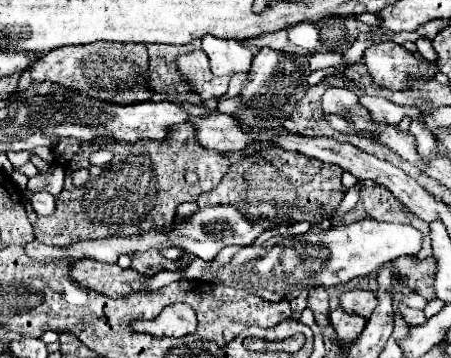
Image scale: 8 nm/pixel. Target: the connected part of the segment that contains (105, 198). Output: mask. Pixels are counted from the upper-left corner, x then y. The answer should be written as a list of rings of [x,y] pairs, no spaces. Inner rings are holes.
[[[184,123],[180,127],[172,129],[172,135],[166,141],[140,141],[140,143],[118,143],[112,145],[112,165],[94,167],[90,169],[90,179],[82,187],[74,187],[70,175],[66,175],[64,189],[56,197],[56,213],[50,217],[38,217],[34,225],[34,235],[40,243],[48,245],[64,245],[64,243],[78,243],[78,241],[90,241],[90,239],[106,239],[112,235],[142,235],[144,231],[168,231],[168,227],[174,223],[174,211],[180,203],[196,201],[200,193],[214,189],[220,179],[226,175],[230,167],[228,155],[220,151],[208,151],[206,147],[200,147],[196,143],[196,133],[192,131],[190,123]],[[130,155],[144,155],[148,163],[130,163]],[[186,171],[198,171],[198,185],[186,187],[184,175]]]

